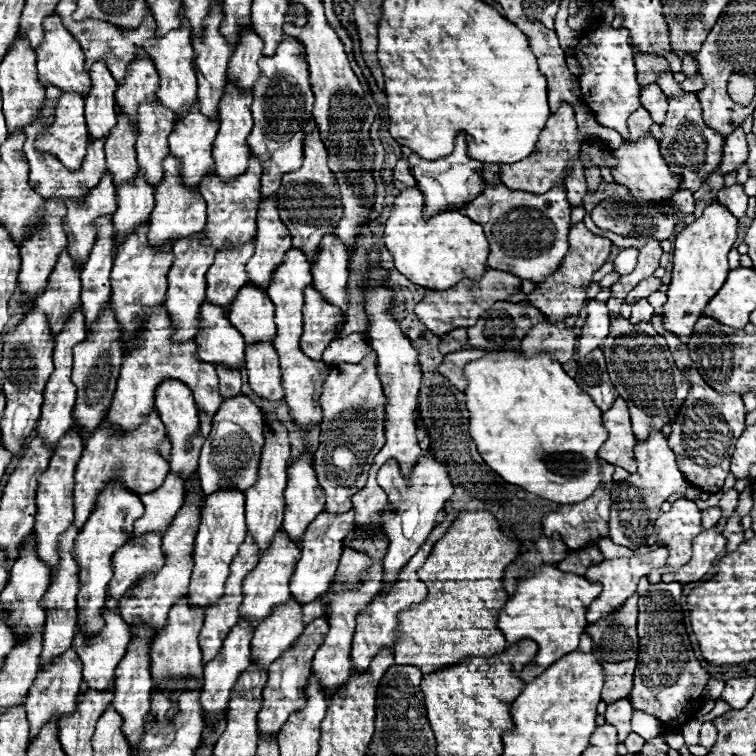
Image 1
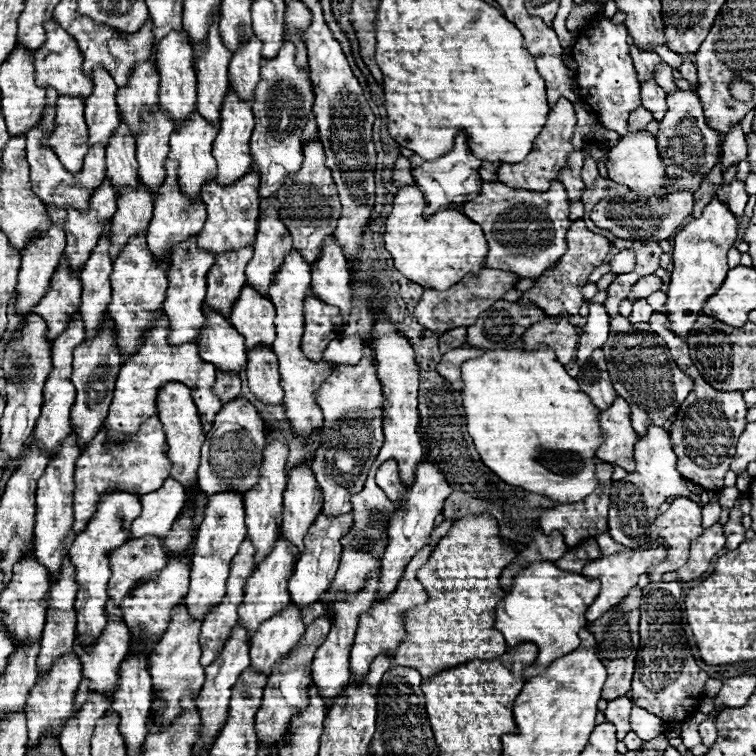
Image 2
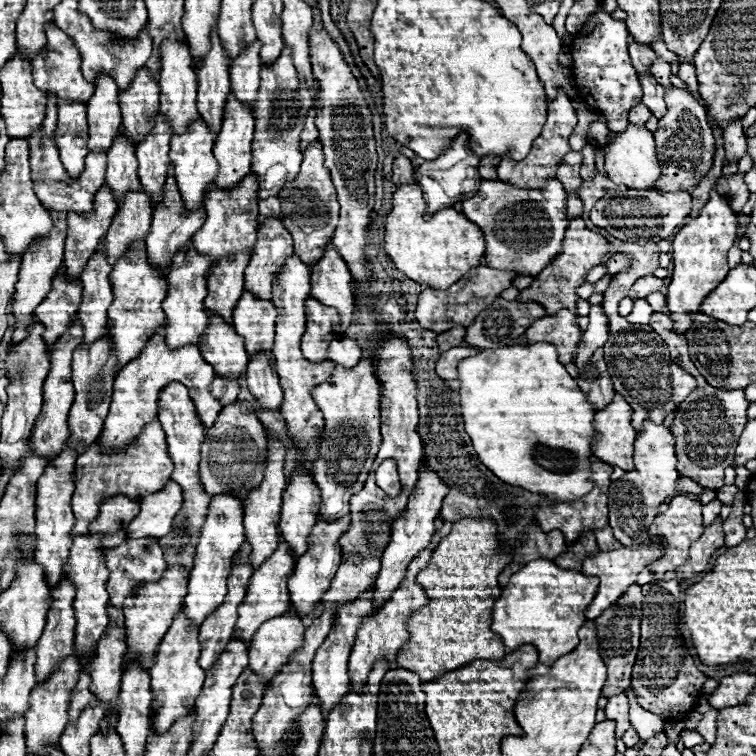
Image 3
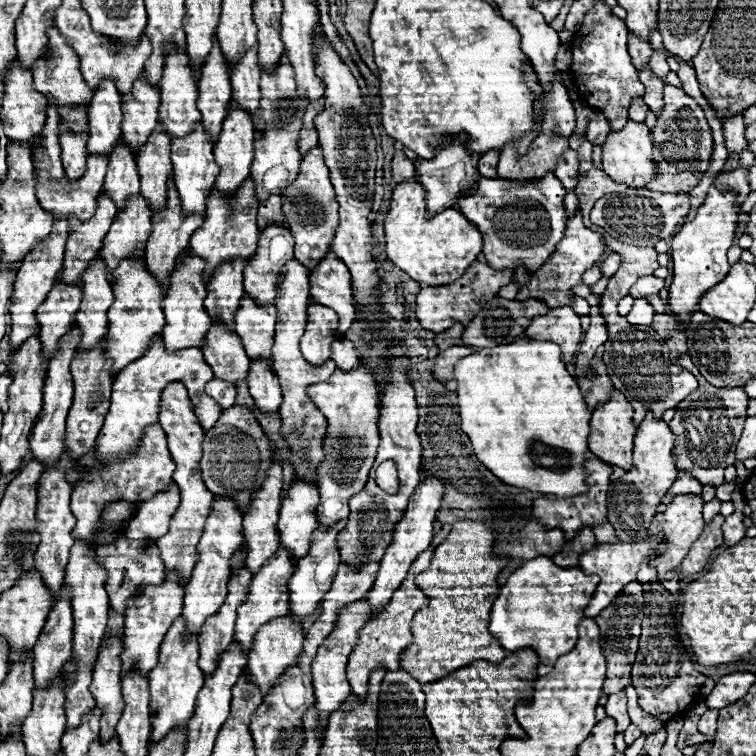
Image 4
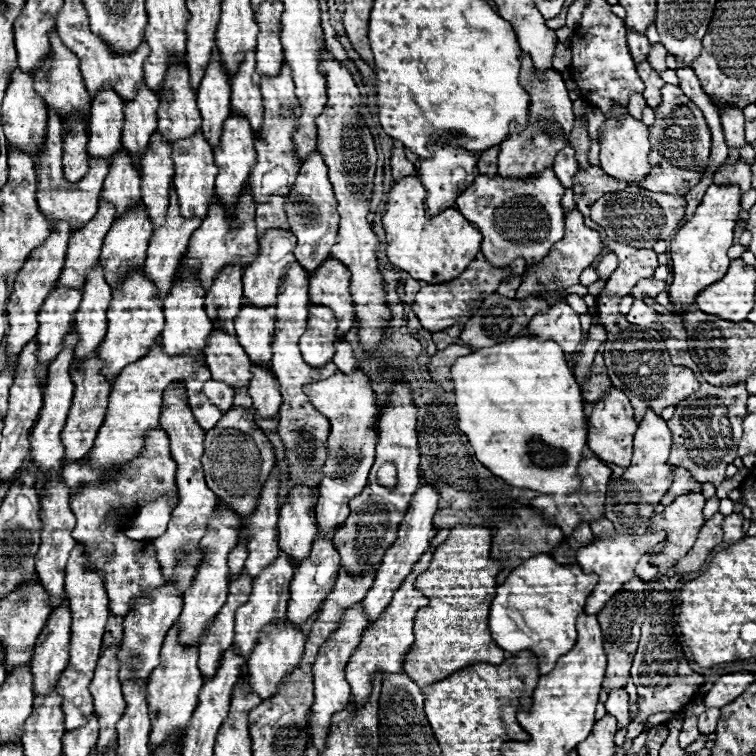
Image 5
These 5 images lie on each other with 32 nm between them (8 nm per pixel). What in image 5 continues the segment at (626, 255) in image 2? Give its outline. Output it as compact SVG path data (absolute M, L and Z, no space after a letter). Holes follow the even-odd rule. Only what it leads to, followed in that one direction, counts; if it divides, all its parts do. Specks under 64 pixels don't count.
M614 252L604 254L604 256L600 258L600 262L596 264L596 272L598 272L600 278L608 278L616 268L618 268L618 258L616 258Z

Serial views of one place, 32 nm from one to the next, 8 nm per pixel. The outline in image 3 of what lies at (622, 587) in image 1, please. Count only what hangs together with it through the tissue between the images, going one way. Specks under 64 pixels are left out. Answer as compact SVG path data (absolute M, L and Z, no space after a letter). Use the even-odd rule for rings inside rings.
M636 544L636 546L620 546L620 548L614 548L614 550L600 550L592 556L586 556L584 562L582 562L582 572L600 578L598 592L596 592L594 600L590 602L590 606L584 612L586 618L594 620L596 616L600 616L600 612L604 612L604 608L612 606L612 602L616 602L626 592L626 588L636 582L636 574L644 566L648 566L652 560L658 560L662 556L662 552L664 550L656 548L656 544ZM648 552L652 552L654 556L646 556Z

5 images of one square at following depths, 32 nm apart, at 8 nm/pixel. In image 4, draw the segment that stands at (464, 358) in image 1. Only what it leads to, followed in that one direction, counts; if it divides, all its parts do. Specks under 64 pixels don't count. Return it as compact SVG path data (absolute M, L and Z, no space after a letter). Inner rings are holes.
M450 346L444 352L440 352L434 358L434 368L432 368L434 378L438 382L442 382L448 390L454 390L456 382L454 382L454 376L452 376L452 368L454 368L454 364L460 356L468 356L472 352L478 352L478 350L474 346Z

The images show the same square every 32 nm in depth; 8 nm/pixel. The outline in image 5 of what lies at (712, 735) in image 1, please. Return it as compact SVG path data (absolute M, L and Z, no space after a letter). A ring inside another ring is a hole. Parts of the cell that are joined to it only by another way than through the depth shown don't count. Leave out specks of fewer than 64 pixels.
M706 708L706 712L698 716L698 728L700 728L700 732L702 734L714 732L718 716L720 716L720 708Z

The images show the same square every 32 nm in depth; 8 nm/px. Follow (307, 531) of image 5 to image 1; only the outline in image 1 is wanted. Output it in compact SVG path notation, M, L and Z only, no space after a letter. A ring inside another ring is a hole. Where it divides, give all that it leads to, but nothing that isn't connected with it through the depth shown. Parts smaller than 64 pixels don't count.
M312 456L298 458L288 468L288 486L284 492L286 508L282 530L302 548L302 536L308 524L324 510L324 492L312 472Z

